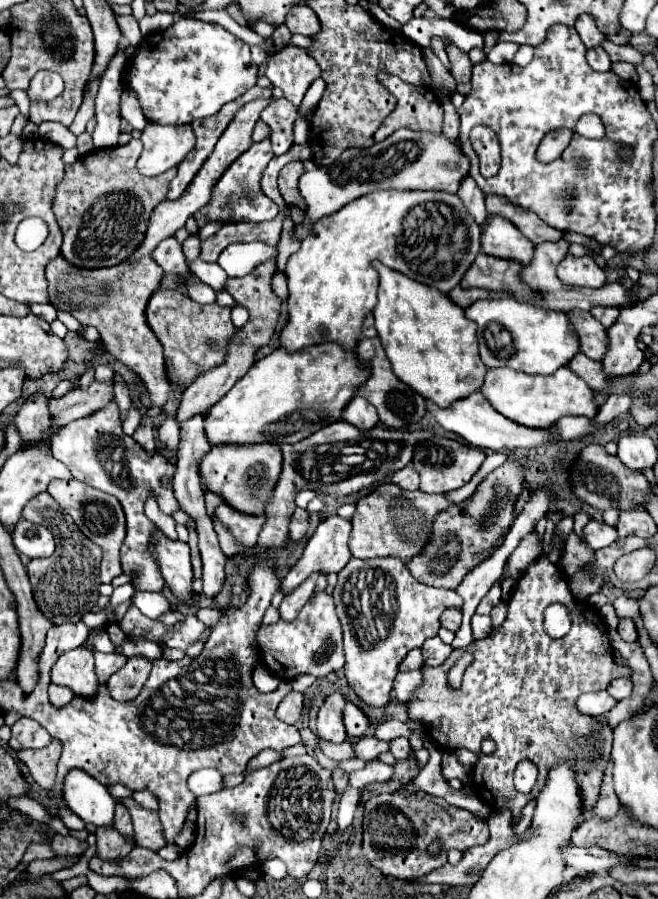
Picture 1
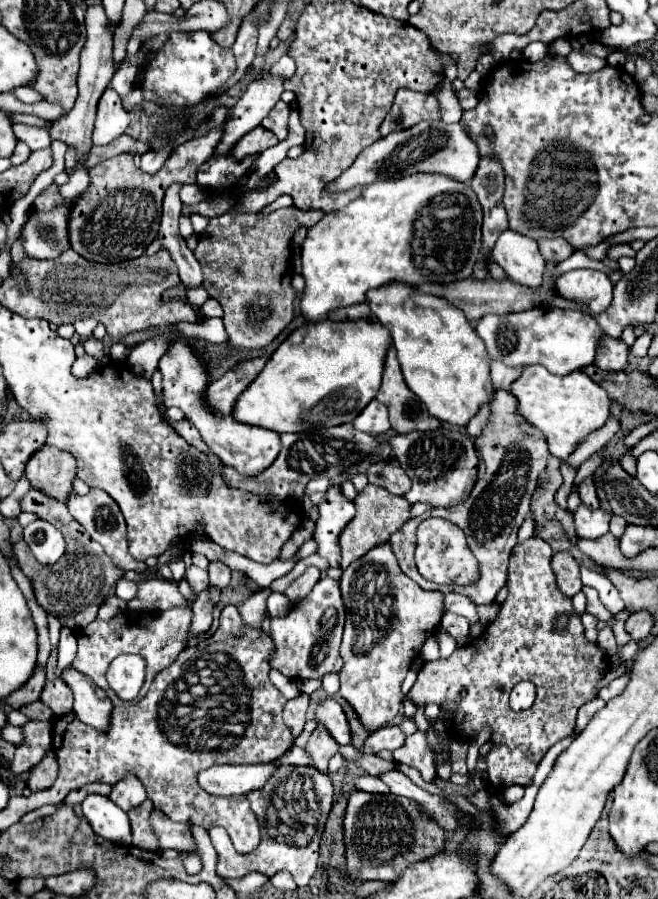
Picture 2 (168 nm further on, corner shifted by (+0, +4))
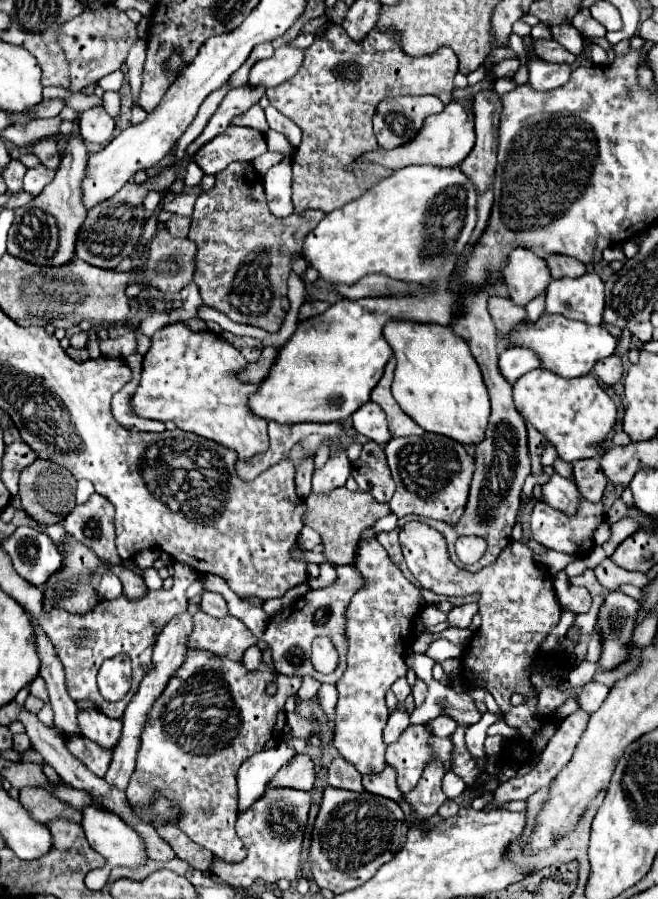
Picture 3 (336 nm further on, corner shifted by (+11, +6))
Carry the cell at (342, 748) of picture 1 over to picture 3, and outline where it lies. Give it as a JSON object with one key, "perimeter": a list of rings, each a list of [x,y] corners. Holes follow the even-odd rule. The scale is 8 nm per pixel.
{"perimeter":[[[387,765],[387,769],[383,769],[383,773],[373,773],[373,775],[363,777],[363,787],[369,793],[389,797],[397,803],[401,799],[401,791],[397,789],[397,783],[395,783],[395,769],[391,769],[389,765]]]}

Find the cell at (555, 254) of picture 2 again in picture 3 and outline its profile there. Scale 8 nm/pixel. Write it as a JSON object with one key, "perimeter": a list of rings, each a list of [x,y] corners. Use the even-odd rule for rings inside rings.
{"perimeter":[[[553,253],[551,257],[545,257],[545,263],[547,263],[549,273],[551,273],[553,279],[579,277],[579,275],[585,273],[585,265],[581,261],[575,261],[573,257],[567,257],[567,255]]]}

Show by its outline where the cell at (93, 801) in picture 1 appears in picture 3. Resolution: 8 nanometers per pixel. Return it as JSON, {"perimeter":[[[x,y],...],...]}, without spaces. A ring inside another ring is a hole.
{"perimeter":[[[87,805],[81,815],[87,841],[107,859],[107,867],[137,867],[145,861],[147,853],[141,837],[119,815],[95,805]]]}

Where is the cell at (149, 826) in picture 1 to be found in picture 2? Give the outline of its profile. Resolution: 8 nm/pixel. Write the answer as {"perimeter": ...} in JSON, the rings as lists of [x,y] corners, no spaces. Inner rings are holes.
{"perimeter":[[[152,811],[150,823],[154,825],[154,833],[158,835],[162,849],[176,849],[176,851],[194,851],[196,849],[190,825],[170,823],[170,819],[166,819],[160,811]]]}

